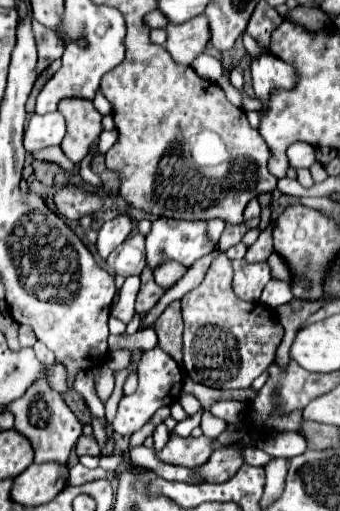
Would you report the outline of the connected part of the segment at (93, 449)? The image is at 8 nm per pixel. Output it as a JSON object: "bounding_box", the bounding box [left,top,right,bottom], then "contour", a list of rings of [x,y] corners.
{"bounding_box":[75,435,99,455],"contour":[[[81,435],[79,441],[77,441],[77,447],[75,447],[77,455],[99,455],[99,445],[97,445],[97,439],[95,437],[85,437]]]}

